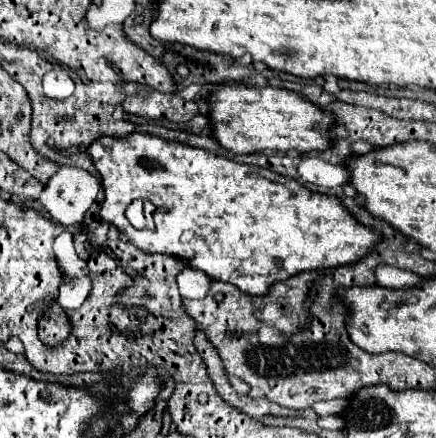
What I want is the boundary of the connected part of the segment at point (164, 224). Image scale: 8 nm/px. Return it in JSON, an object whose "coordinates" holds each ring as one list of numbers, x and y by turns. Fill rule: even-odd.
{"coordinates":[[130,133,126,137,96,139,86,153,100,173,106,193,100,209,100,217,106,223,118,227,120,233,126,233,128,241,144,253,162,253,190,261,190,267,204,271,210,279,232,283,248,295,266,295,272,283,284,281,300,271,354,263,380,239,370,227,360,225,336,197,312,193,298,181,282,177,266,167,240,165,184,143,164,141,148,133],[134,199,148,199,156,207,168,210,155,214,154,231,136,229,126,219,124,211]]}

